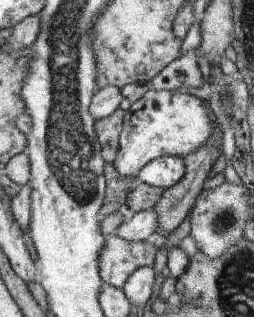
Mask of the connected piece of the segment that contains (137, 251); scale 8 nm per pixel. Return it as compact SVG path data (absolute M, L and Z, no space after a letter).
M116 233L109 234L99 253L100 278L122 288L127 278L141 266L153 266L158 249L152 239L125 241Z

